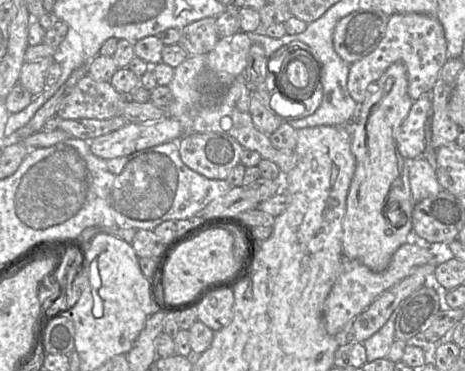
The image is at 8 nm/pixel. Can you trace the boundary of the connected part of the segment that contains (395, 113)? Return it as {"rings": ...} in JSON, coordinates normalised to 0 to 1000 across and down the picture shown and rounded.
{"rings":[[[867,167],[845,170],[815,210],[811,218],[813,243],[804,251],[798,251],[787,270],[772,283],[770,291],[770,334],[763,348],[763,356],[757,364],[755,383],[755,410],[759,412],[766,431],[766,456],[761,474],[755,485],[748,526],[744,534],[744,569],[738,588],[738,636],[735,636],[735,685],[742,698],[766,698],[791,720],[804,733],[819,733],[828,728],[852,674],[867,658],[875,652],[877,631],[884,625],[886,615],[886,569],[890,558],[890,544],[884,528],[884,509],[880,493],[880,453],[890,434],[890,429],[871,429],[865,423],[856,404],[854,372],[860,340],[869,321],[875,315],[884,286],[888,283],[888,270],[877,253],[877,210],[875,210],[875,181]]]}

